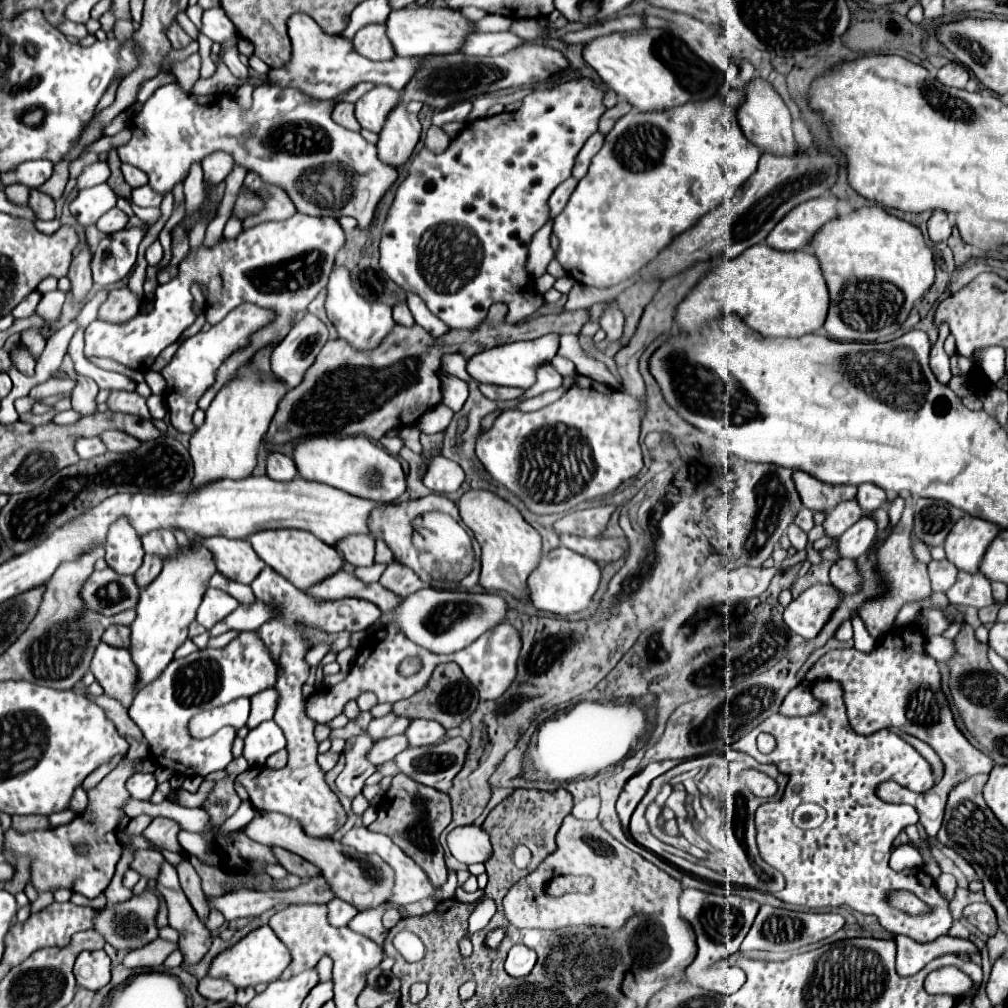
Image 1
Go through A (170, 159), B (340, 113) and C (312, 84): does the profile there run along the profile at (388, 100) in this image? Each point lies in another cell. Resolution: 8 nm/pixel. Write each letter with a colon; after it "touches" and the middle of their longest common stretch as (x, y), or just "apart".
A: touches (364, 93)
B: touches (354, 113)
C: touches (388, 86)

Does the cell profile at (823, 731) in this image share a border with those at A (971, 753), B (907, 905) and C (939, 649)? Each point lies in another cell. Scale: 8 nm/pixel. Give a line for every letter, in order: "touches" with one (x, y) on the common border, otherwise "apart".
A: touches (846, 710)
B: touches (905, 912)
C: apart

